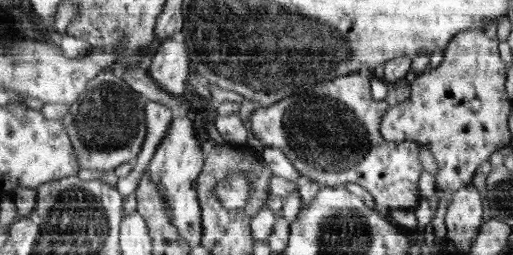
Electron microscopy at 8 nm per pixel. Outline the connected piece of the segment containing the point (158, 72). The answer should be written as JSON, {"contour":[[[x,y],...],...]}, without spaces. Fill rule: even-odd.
{"contour":[[[179,37],[161,45],[155,59],[147,63],[147,71],[151,75],[151,81],[159,85],[161,91],[167,91],[167,95],[175,95],[181,101],[189,85],[189,71],[193,71],[185,41]]]}

